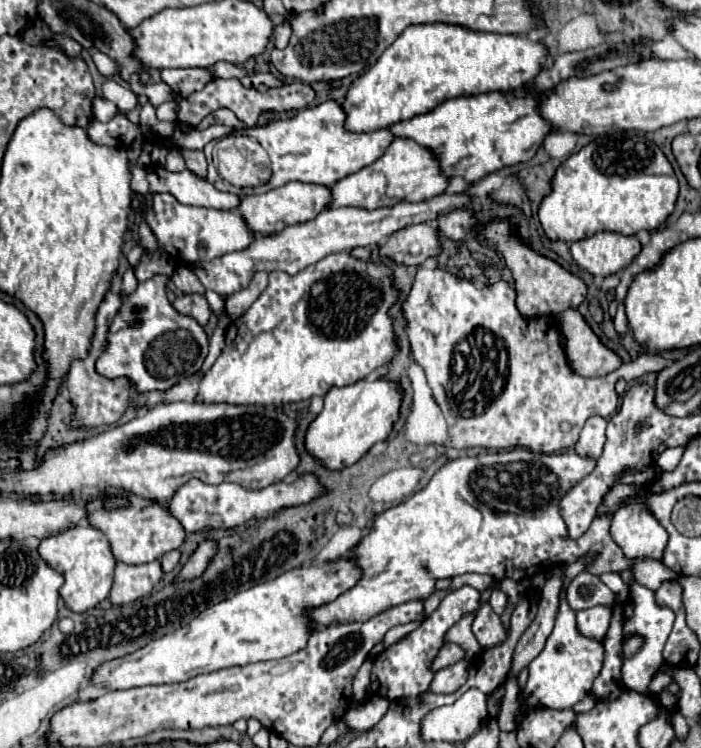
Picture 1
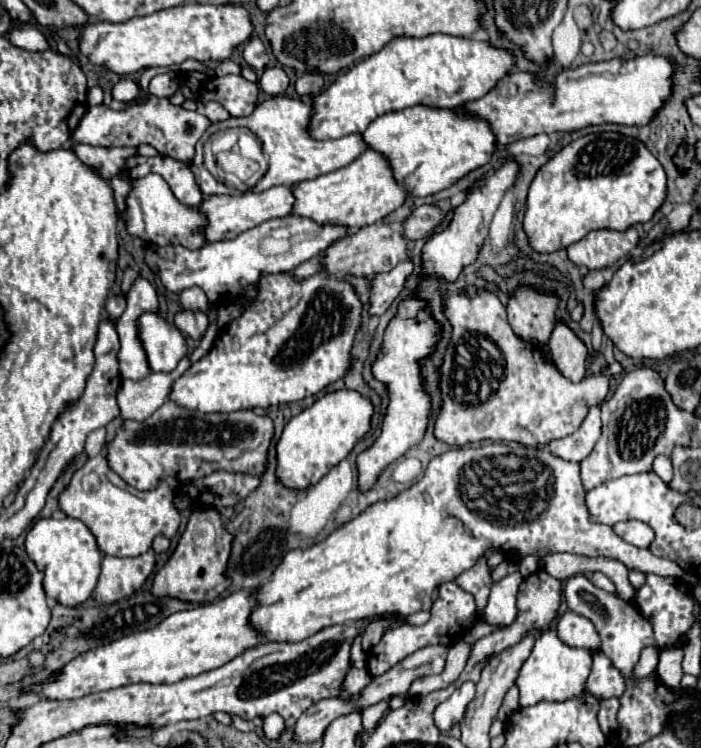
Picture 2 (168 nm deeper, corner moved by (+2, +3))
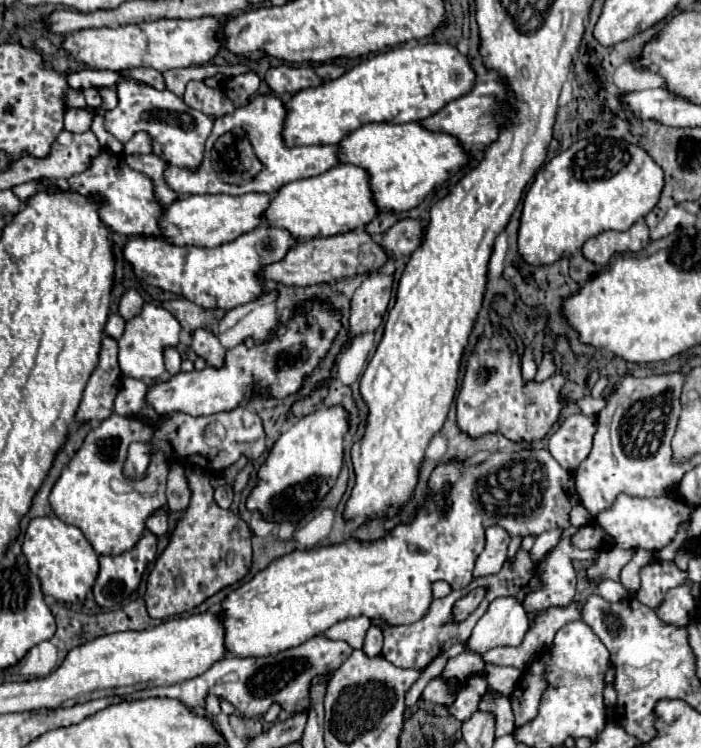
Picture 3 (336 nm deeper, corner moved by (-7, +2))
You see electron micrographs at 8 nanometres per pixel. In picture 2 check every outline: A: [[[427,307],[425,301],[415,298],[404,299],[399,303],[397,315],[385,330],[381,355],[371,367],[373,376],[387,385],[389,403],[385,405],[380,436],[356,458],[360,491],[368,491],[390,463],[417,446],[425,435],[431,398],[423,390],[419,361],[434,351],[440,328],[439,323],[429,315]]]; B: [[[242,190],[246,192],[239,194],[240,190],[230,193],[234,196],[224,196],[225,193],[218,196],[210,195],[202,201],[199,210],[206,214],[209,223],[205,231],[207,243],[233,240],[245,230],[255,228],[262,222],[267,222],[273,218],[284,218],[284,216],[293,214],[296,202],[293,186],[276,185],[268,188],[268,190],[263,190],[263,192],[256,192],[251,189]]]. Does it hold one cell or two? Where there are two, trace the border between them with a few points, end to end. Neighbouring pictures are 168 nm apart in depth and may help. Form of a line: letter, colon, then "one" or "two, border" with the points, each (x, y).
A: one
B: one

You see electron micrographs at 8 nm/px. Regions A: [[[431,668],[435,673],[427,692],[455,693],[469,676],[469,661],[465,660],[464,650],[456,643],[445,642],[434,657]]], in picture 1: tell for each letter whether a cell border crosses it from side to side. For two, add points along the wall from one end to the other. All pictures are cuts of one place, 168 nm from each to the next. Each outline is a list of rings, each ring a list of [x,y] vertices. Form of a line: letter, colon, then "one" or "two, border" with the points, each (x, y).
A: two, border (464, 659), (461, 658), (448, 666), (434, 671)

